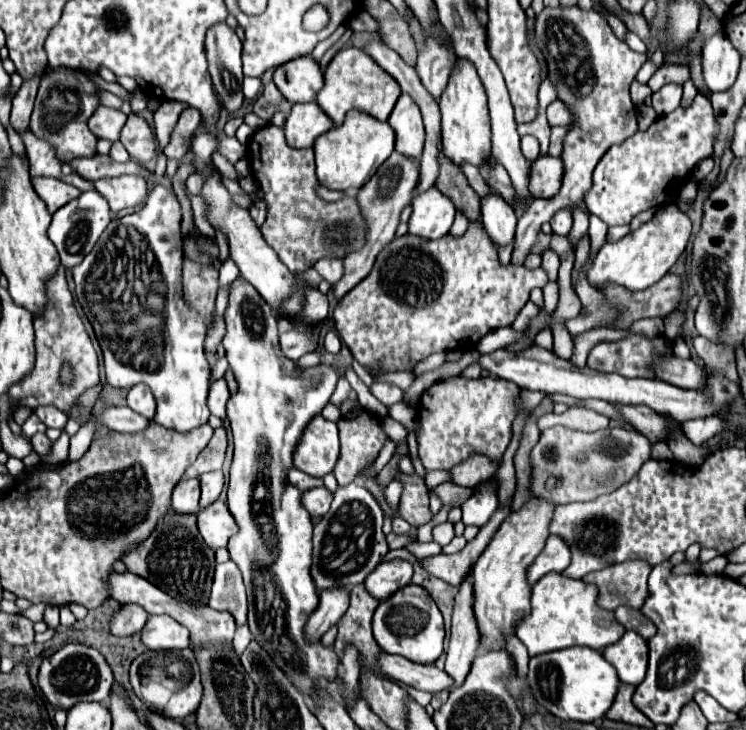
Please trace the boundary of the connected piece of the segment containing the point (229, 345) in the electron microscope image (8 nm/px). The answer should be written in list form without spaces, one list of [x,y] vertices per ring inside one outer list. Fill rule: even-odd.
[[[240,277],[232,283],[232,289],[230,289],[230,299],[228,299],[228,309],[226,309],[226,335],[222,339],[222,345],[226,349],[226,359],[230,363],[230,369],[236,377],[236,383],[238,383],[238,391],[228,399],[228,419],[230,419],[230,429],[232,429],[232,435],[234,435],[234,459],[232,459],[232,467],[230,467],[230,483],[228,483],[228,509],[232,513],[232,517],[236,519],[238,523],[238,533],[230,537],[228,541],[228,551],[230,551],[230,559],[238,565],[238,569],[242,571],[242,577],[244,577],[244,585],[246,585],[246,593],[248,593],[248,625],[250,625],[250,631],[254,635],[254,639],[266,647],[266,651],[270,653],[270,657],[274,659],[274,663],[278,663],[278,667],[282,667],[282,671],[286,671],[286,675],[290,675],[290,679],[294,679],[294,685],[298,687],[298,691],[302,691],[308,707],[312,709],[312,695],[316,691],[316,679],[322,677],[322,679],[336,679],[338,677],[338,657],[336,653],[332,651],[332,647],[322,647],[320,643],[316,645],[308,645],[304,643],[302,639],[302,627],[306,625],[306,615],[310,615],[310,611],[314,611],[314,607],[318,605],[318,597],[316,597],[316,587],[314,587],[314,581],[310,577],[310,539],[312,539],[312,519],[308,515],[308,511],[304,509],[302,505],[302,493],[296,489],[296,493],[288,495],[288,471],[294,467],[292,463],[292,455],[296,451],[296,445],[306,429],[306,425],[316,417],[320,415],[320,411],[326,407],[326,403],[330,401],[334,389],[336,389],[336,383],[338,383],[338,377],[340,377],[340,371],[338,367],[334,365],[316,365],[316,367],[304,367],[300,369],[296,365],[296,361],[292,359],[286,359],[282,349],[280,349],[280,339],[278,339],[278,321],[276,317],[272,315],[272,307],[258,295],[258,291],[254,291],[254,287],[250,287],[250,283],[242,281]],[[258,481],[266,483],[268,485],[268,495],[264,499],[264,503],[256,501],[254,499],[254,491],[256,491],[256,485]]]

